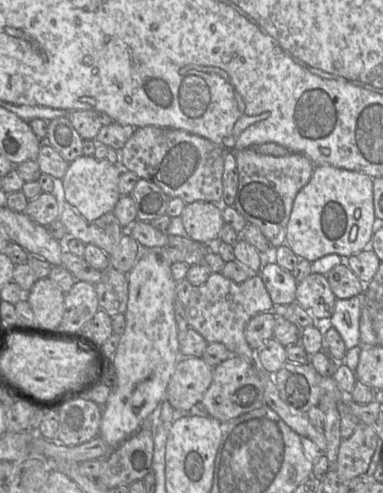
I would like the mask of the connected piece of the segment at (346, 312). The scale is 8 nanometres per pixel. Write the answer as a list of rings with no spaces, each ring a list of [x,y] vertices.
[[[356,295],[348,299],[336,299],[330,323],[342,337],[347,350],[360,345],[361,309],[362,295]]]

